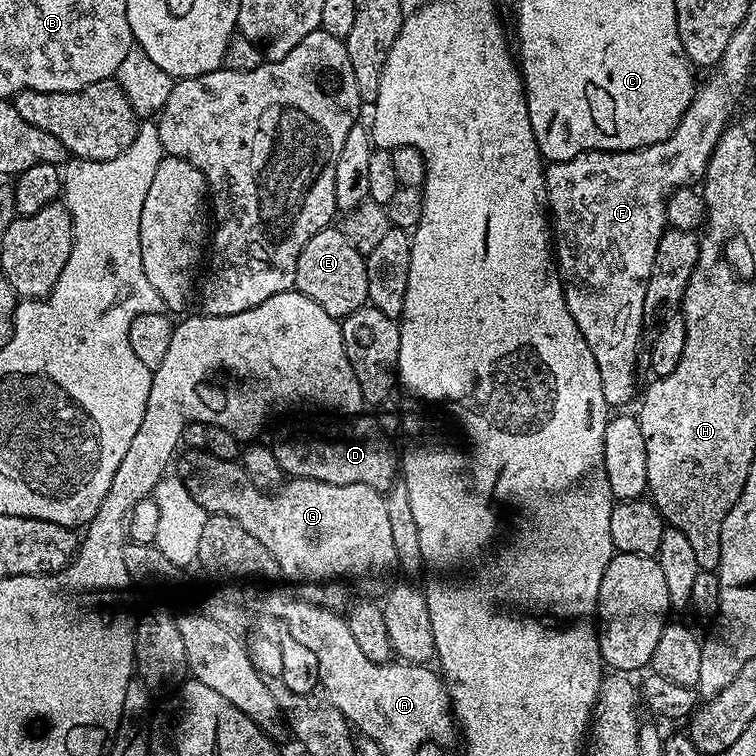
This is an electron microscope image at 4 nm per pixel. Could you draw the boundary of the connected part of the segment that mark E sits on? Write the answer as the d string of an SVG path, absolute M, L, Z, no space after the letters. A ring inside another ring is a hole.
M329 226L314 234L306 246L302 246L302 254L298 254L298 270L296 271L295 291L306 294L326 314L343 318L354 314L354 310L368 304L366 290L366 258L346 239L343 230Z

